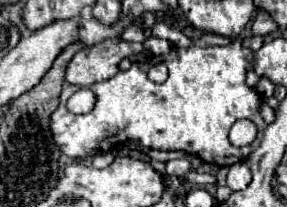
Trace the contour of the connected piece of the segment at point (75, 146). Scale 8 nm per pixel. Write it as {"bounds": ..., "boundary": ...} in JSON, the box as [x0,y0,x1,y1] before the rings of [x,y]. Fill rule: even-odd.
{"bounds":[51,38,265,166],"boundary":[[[239,38],[231,40],[227,46],[207,46],[207,48],[171,48],[167,56],[161,56],[161,62],[167,62],[169,78],[163,84],[155,84],[149,80],[149,64],[135,62],[127,72],[117,72],[113,78],[105,82],[97,82],[91,86],[91,90],[97,96],[95,108],[85,116],[75,116],[67,110],[67,100],[71,94],[75,94],[77,86],[63,86],[61,90],[61,102],[59,108],[51,114],[51,132],[55,144],[61,148],[63,154],[69,158],[83,158],[87,154],[95,156],[97,152],[108,152],[112,148],[125,143],[127,140],[136,140],[147,148],[157,150],[183,150],[187,154],[199,156],[201,160],[209,164],[219,166],[233,166],[237,162],[243,162],[261,142],[265,122],[261,118],[261,96],[257,88],[247,86],[247,72],[253,70],[253,58],[255,52],[251,48],[245,48]],[[247,118],[257,126],[257,138],[247,148],[235,148],[229,142],[229,128],[241,120]]]}

